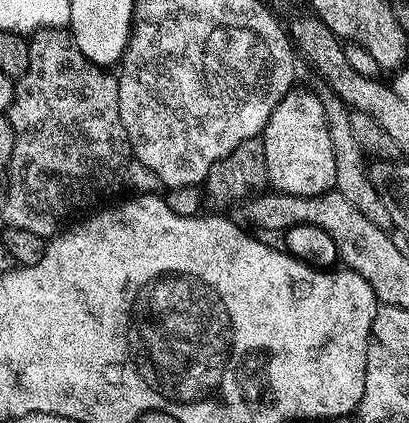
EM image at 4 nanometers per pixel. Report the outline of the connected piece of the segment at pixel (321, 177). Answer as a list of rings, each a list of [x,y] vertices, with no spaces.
[[[292,89],[280,105],[272,109],[272,117],[268,117],[260,138],[264,145],[264,161],[268,161],[269,186],[289,195],[312,197],[335,190],[336,157],[323,96],[298,90]]]

